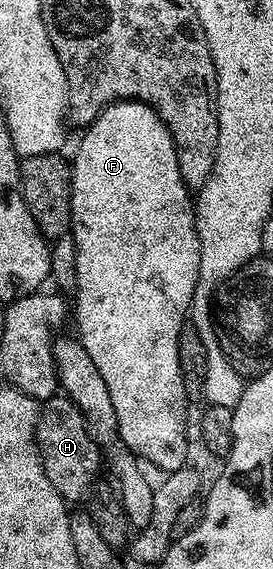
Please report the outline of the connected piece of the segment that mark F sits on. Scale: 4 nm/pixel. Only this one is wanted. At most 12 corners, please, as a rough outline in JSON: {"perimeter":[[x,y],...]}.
{"perimeter":[[142,101],[72,166],[76,329],[120,438],[188,461],[194,197]]}

